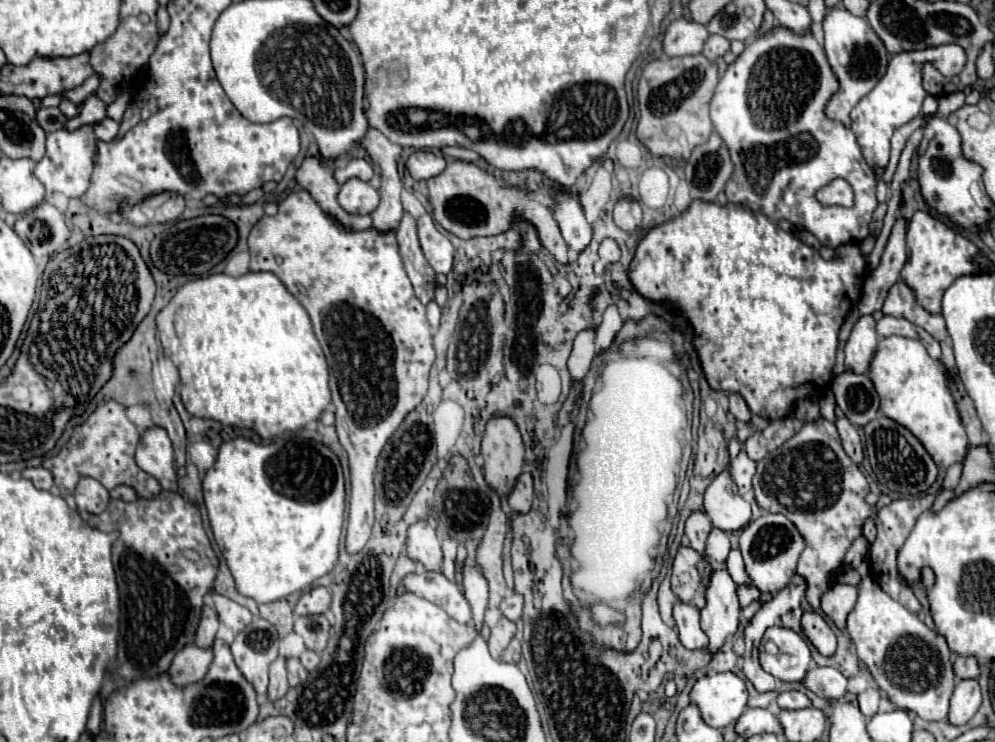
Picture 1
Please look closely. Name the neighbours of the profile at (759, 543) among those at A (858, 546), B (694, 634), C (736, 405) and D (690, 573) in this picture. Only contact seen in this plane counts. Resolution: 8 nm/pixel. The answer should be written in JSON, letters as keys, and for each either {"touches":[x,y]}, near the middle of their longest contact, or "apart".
{"A":"apart","B":"apart","C":"apart","D":"apart"}

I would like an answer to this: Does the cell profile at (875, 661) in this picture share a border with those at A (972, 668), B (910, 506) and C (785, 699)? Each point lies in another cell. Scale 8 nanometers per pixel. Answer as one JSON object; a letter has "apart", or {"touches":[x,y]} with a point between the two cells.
{"A":{"touches":[953,667]},"B":{"touches":[893,598]},"C":"apart"}

